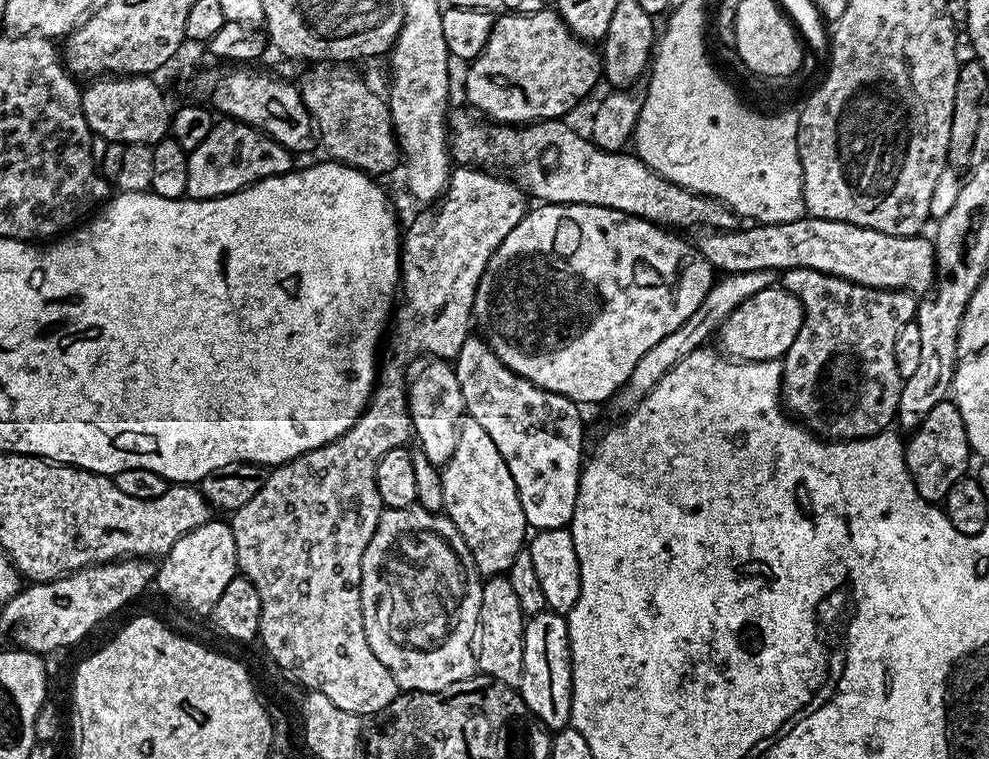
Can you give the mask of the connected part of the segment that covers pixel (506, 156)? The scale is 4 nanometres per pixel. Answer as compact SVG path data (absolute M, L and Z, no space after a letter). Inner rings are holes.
M464 108L448 114L451 159L460 166L479 166L485 170L495 169L495 164L504 164L503 171L529 197L537 196L537 201L606 206L669 230L696 227L700 230L731 230L737 227L736 213L721 200L692 192L681 184L662 178L631 151L607 152L600 149L587 135L579 136L570 125L564 124L568 122L563 119L513 126L489 122Z

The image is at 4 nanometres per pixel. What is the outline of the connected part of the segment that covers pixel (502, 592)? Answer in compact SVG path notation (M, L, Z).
M507 575L487 577L482 583L480 624L476 627L474 641L476 667L487 679L513 686L519 685L522 678L525 623L524 611L522 606L518 606L518 598L514 595L514 586L510 586Z

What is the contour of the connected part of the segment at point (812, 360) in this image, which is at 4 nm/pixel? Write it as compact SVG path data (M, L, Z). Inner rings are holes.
M791 268L790 271L783 273L782 287L790 294L794 294L802 307L804 307L802 330L798 330L798 338L794 338L794 346L790 346L790 350L782 358L784 373L782 374L780 391L782 393L783 407L799 423L803 424L809 432L825 440L861 440L867 436L877 436L879 432L891 429L896 419L902 383L898 374L898 362L894 362L894 342L898 338L898 330L902 330L904 324L910 324L915 321L918 307L917 297L910 292L899 292L889 288L867 288L837 276L822 274L818 270L806 270L805 268Z

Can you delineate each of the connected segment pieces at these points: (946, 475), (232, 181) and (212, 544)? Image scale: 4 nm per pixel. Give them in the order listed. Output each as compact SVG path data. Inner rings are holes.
M948 398L938 402L938 406L926 414L926 418L909 436L912 437L907 437L904 457L918 494L933 502L943 502L946 494L950 494L950 486L954 486L954 482L961 480L969 471L970 449L958 406Z
M224 118L221 121L210 130L206 142L188 154L188 196L191 199L212 200L215 196L241 192L249 184L293 171L293 153L286 151L281 144L239 120Z
M213 518L202 526L190 530L159 561L154 577L154 588L169 596L176 604L207 617L214 610L214 602L222 590L238 575L234 534L231 523Z

